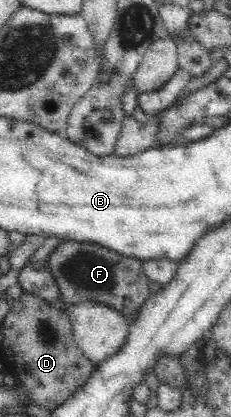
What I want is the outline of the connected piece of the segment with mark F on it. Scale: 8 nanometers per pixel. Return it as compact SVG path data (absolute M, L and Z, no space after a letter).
M62 241L49 252L44 267L54 279L61 304L103 304L123 314L129 322L136 320L138 312L153 294L149 286L152 281L144 273L143 261L127 257L98 243Z

